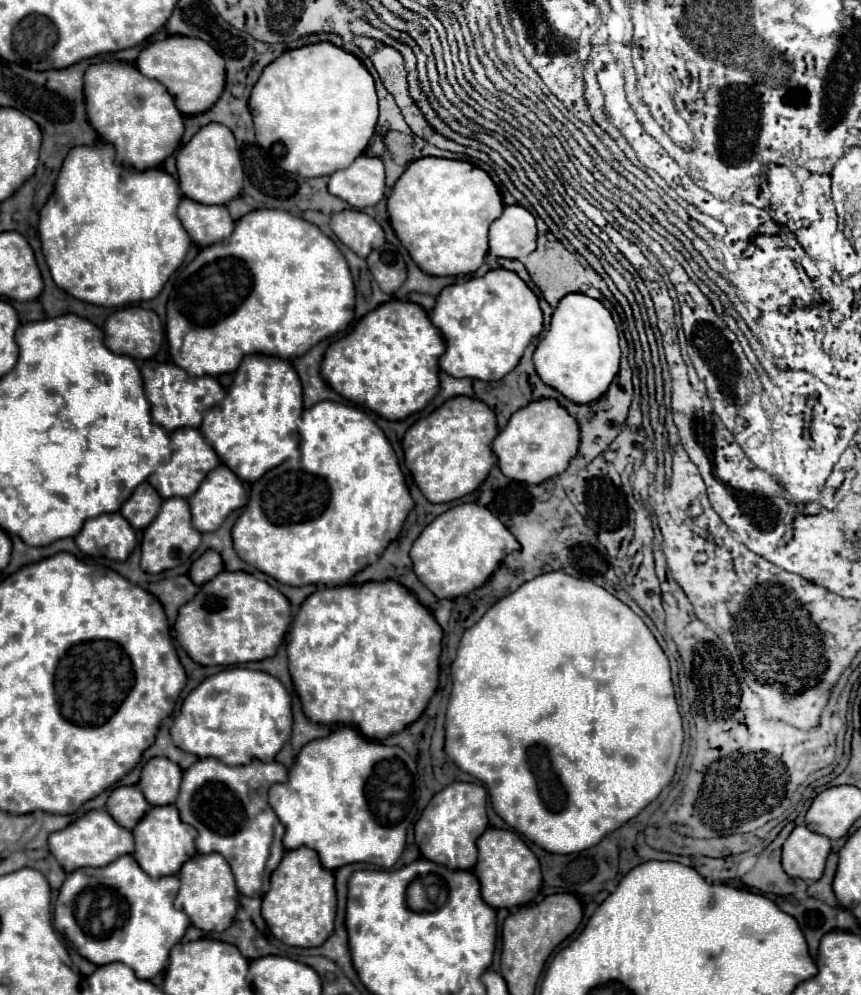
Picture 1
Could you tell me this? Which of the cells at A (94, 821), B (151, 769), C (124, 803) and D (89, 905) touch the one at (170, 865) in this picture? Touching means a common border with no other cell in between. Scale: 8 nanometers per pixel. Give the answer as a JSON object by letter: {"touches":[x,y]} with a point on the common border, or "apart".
{"A":{"touches":[133,842]},"B":{"touches":[162,805]},"C":{"touches":[141,818]},"D":{"touches":[146,873]}}

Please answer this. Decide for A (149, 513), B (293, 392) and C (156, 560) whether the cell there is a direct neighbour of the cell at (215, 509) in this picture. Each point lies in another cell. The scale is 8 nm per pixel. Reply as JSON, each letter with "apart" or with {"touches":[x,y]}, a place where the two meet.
{"A":"apart","B":{"touches":[233,473]},"C":{"touches":[191,518]}}

